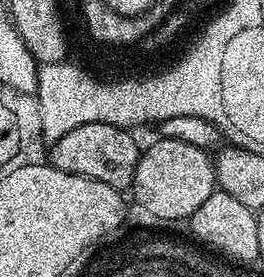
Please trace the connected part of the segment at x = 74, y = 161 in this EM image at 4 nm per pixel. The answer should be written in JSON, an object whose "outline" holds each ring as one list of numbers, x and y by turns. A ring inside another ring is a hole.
{"outline":[[97,122,96,124,80,124,80,128,72,128,59,142,49,147,49,165,69,174,79,174,92,180,100,180,119,192,133,187,134,173,140,153,140,145,133,138,129,129]]}

